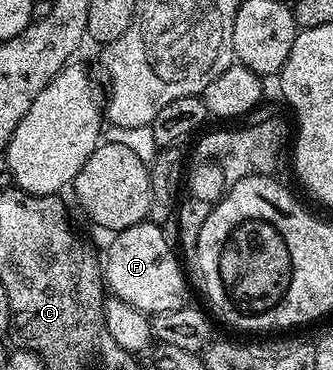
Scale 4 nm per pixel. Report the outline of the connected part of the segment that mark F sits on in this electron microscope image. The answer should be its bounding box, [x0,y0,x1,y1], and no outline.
[104,219,187,315]

